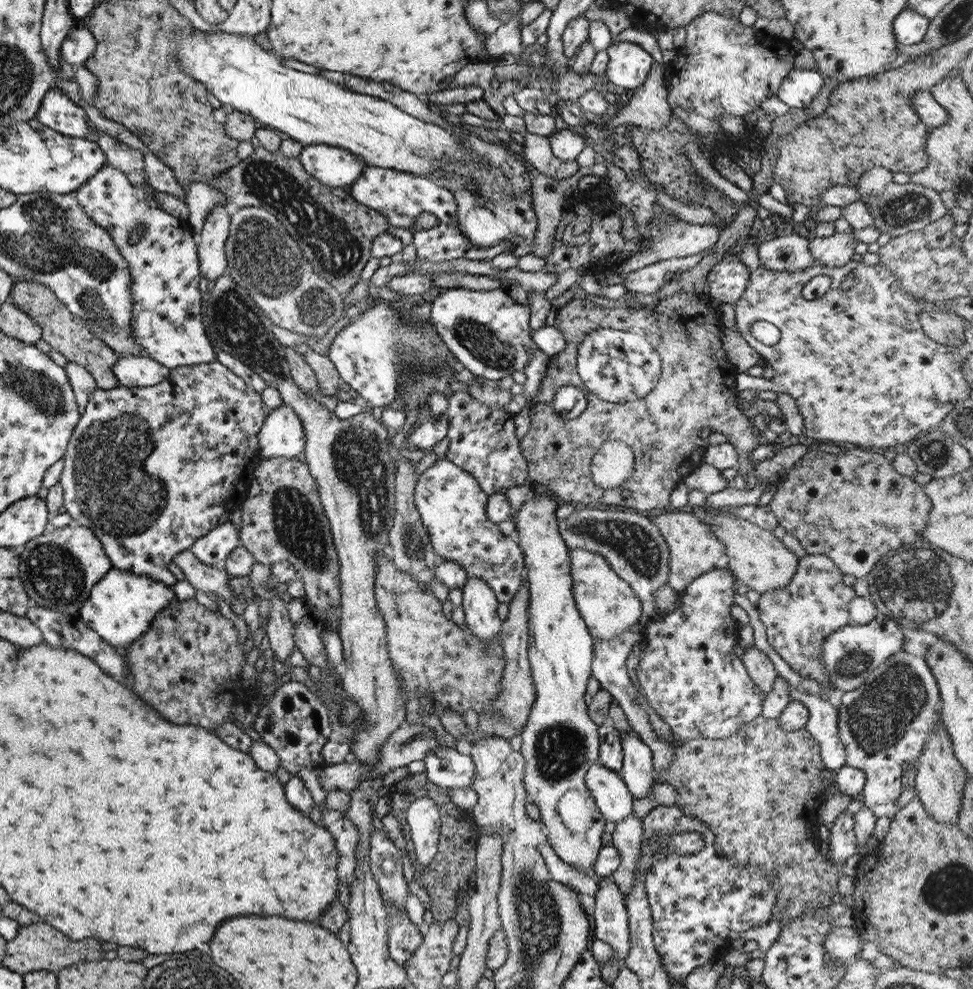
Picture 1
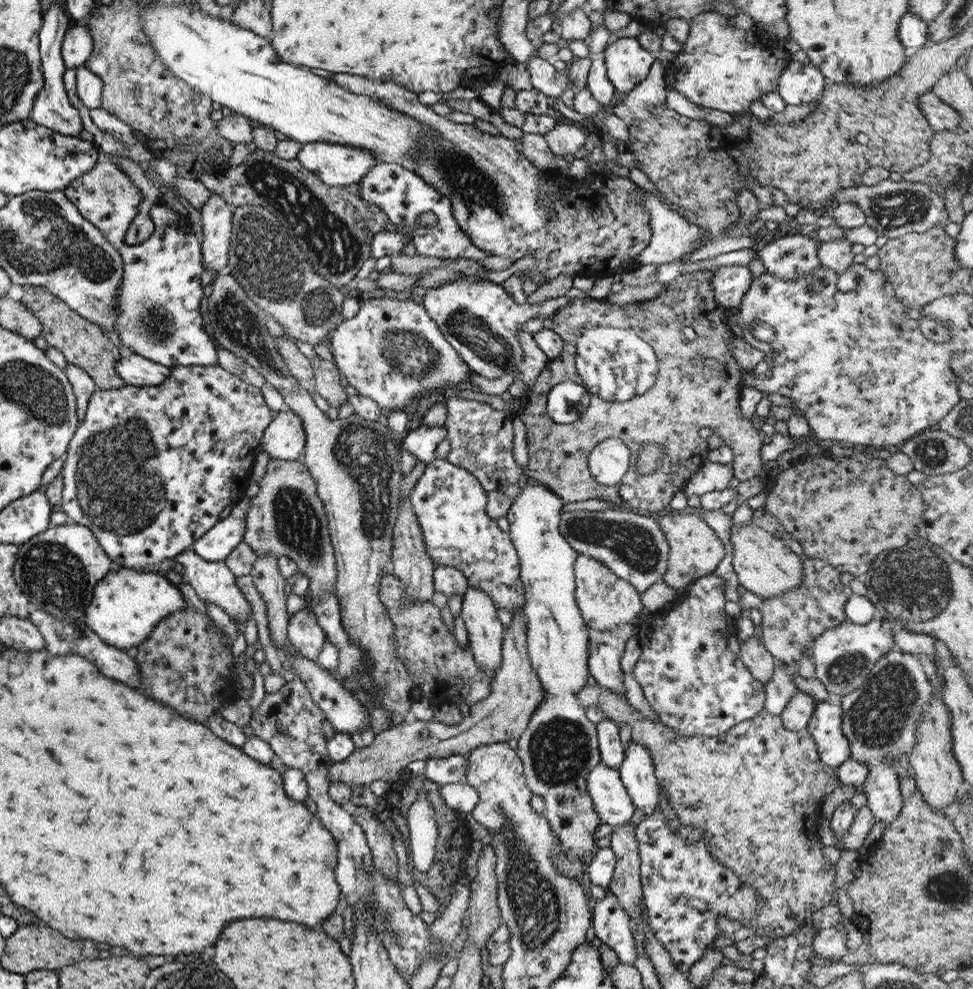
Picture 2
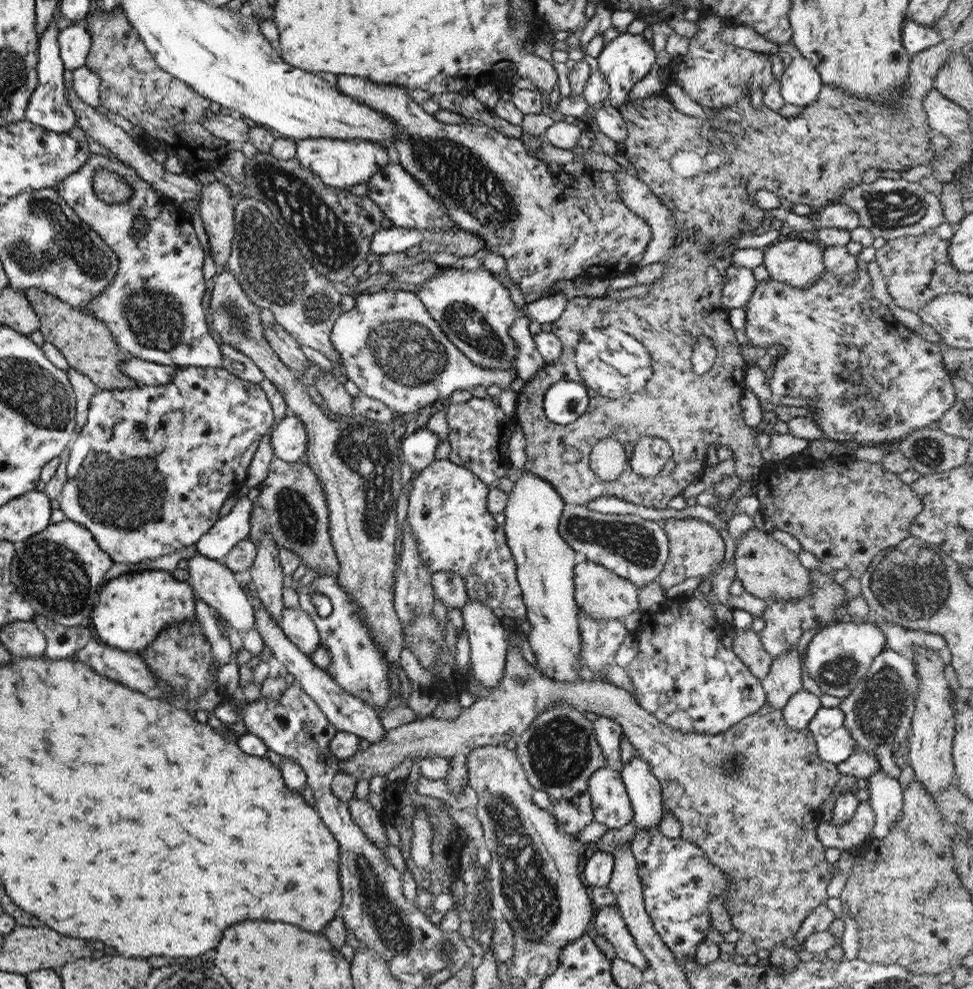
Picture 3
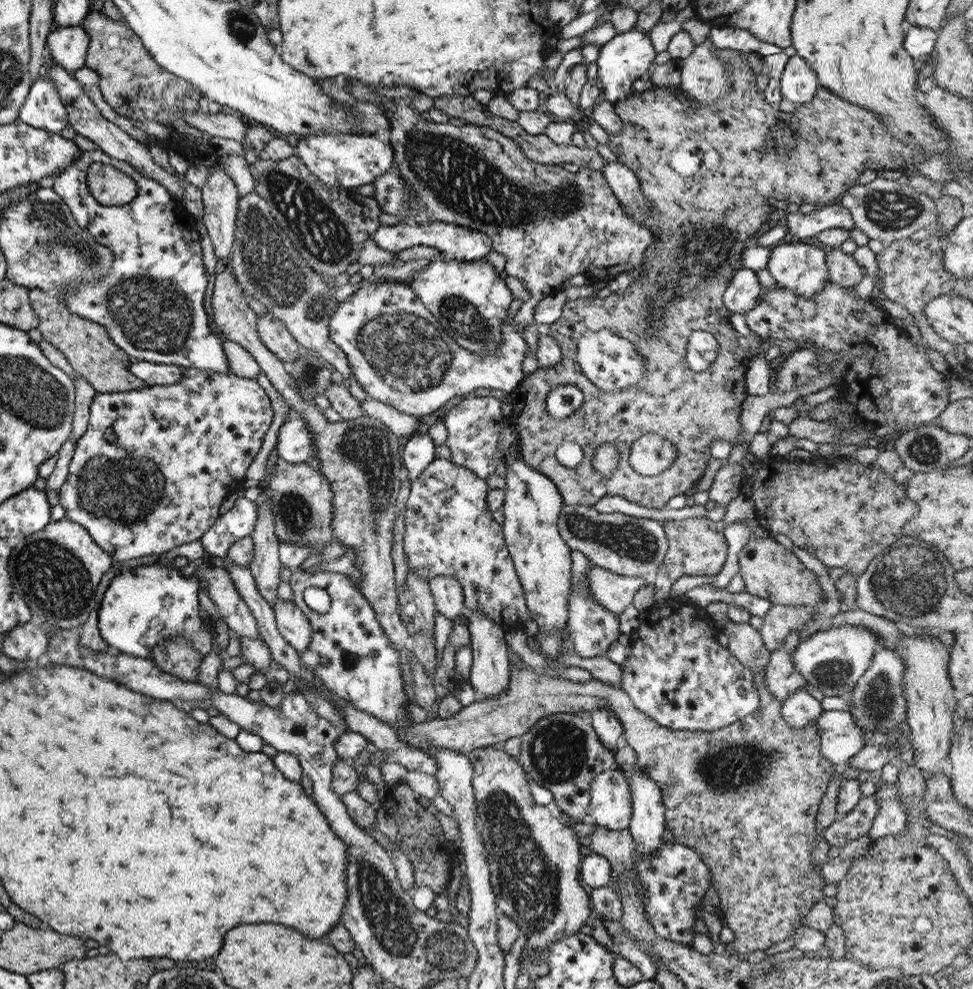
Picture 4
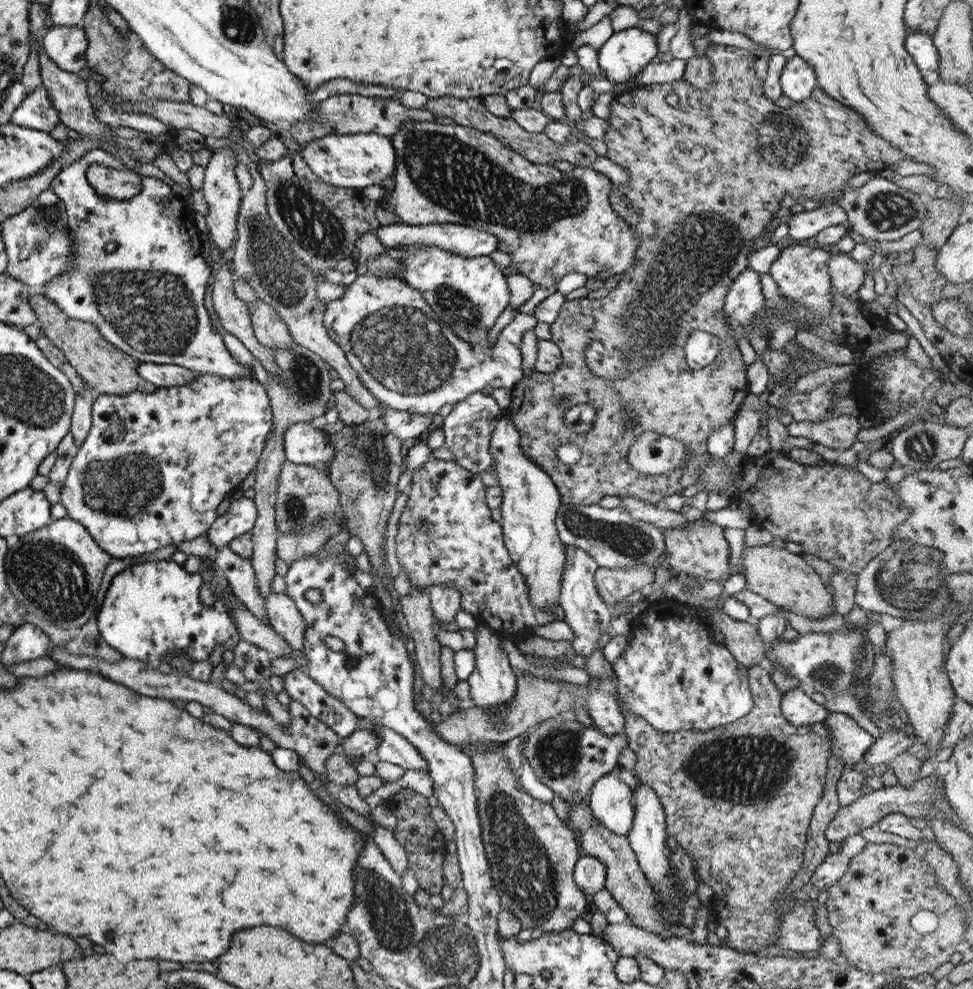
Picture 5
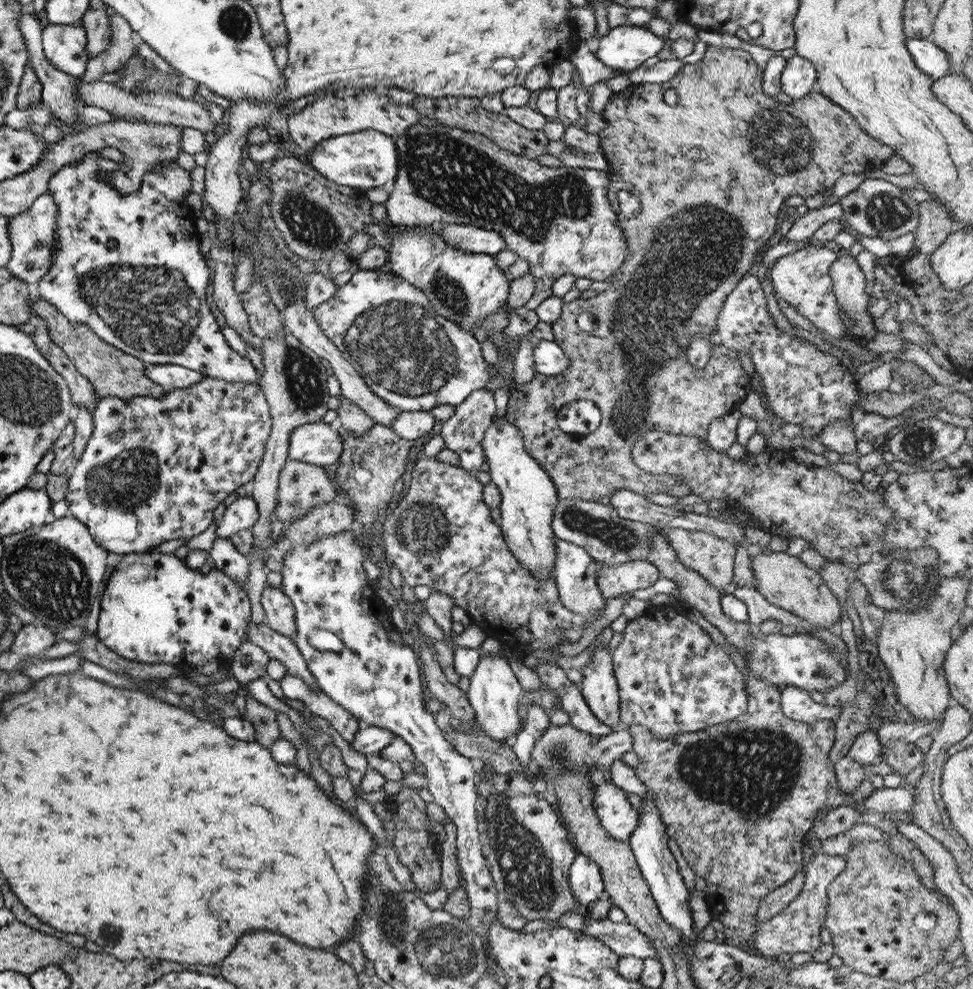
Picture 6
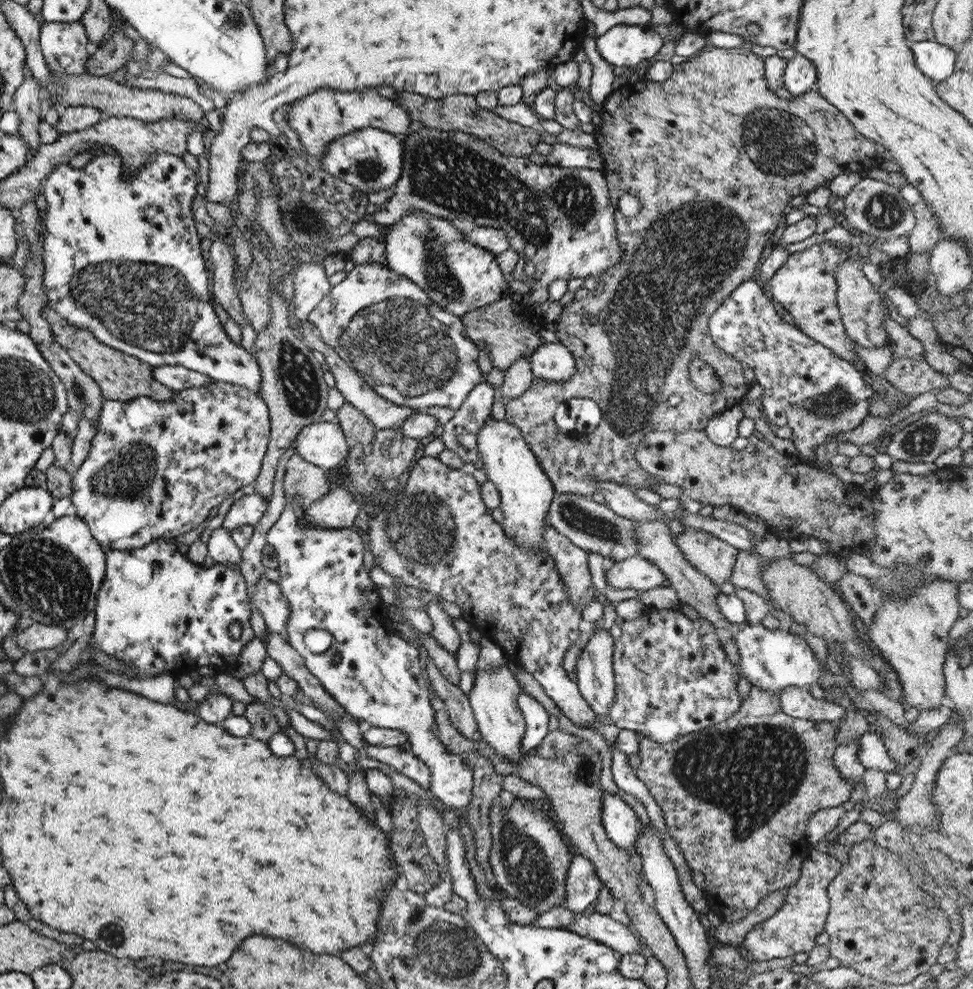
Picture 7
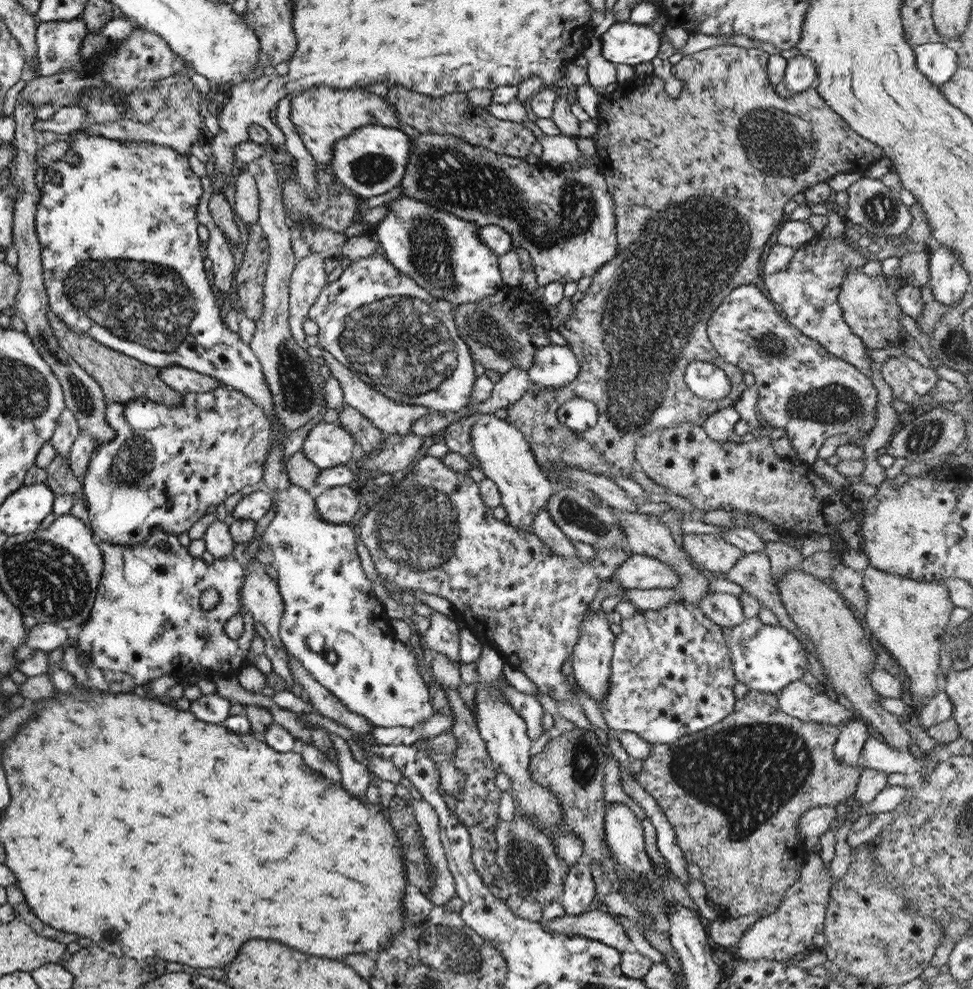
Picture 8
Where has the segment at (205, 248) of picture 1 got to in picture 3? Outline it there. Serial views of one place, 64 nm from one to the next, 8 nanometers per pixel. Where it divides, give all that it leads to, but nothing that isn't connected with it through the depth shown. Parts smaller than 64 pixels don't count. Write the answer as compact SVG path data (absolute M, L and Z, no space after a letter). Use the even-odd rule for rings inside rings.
M220 180L201 188L199 217L216 267L223 266L232 248L234 200Z

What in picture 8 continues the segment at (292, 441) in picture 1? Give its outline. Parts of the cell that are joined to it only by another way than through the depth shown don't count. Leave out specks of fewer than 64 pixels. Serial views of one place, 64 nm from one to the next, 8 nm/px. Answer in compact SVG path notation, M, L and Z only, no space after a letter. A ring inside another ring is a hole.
M319 422L311 426L300 448L304 457L319 470L345 464L354 459L358 447L349 429L345 430L337 422Z

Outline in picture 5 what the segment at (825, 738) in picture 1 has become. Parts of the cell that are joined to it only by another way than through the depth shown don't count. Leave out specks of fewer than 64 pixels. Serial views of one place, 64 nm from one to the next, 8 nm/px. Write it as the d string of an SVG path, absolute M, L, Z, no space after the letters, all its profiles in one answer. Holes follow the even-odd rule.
M831 712L823 721L831 737L830 754L837 756L843 765L855 764L869 750L874 739L859 727L850 716Z

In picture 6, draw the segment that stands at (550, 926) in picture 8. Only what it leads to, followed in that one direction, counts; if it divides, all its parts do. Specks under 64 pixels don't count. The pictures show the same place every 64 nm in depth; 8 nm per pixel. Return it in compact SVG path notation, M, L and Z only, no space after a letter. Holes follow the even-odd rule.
M584 918L585 933L608 946L618 958L635 957L657 960L657 953L650 940L628 922L612 922L607 918Z

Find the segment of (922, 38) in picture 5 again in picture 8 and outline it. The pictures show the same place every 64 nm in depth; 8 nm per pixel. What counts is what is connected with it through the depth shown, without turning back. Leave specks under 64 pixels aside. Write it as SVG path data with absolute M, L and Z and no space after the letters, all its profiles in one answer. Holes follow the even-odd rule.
M925 43L912 47L914 61L919 72L922 72L935 87L947 82L955 72L955 51L945 43Z

